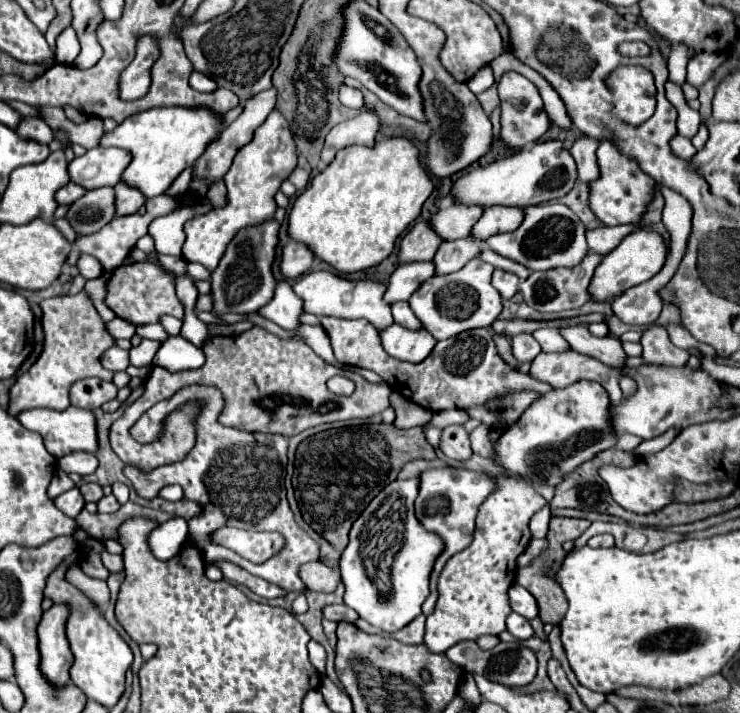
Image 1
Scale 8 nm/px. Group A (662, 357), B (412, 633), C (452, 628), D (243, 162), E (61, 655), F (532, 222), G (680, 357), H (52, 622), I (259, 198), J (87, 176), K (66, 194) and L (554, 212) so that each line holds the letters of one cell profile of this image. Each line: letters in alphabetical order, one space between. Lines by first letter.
A G
B
C
D I
E H
F L
J
K

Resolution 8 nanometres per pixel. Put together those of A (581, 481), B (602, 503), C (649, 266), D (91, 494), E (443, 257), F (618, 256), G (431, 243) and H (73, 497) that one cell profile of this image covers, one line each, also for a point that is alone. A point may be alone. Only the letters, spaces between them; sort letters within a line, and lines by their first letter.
A B
C F
D
E
G
H

